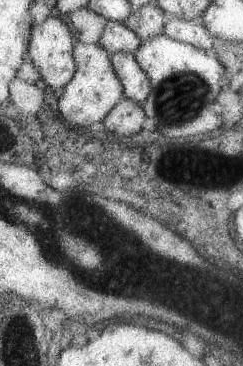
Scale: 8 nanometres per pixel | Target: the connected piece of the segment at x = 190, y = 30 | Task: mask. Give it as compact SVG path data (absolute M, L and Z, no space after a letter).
M167 16L162 31L170 39L192 45L200 51L211 52L213 37L199 21L186 21L178 17Z

